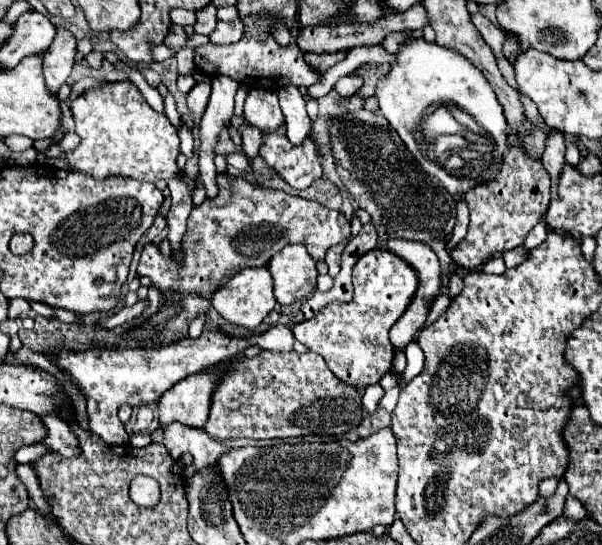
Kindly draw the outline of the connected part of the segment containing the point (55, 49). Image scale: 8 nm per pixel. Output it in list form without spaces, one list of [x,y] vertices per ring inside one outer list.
[[[57,28],[57,34],[51,46],[41,54],[43,58],[43,74],[51,92],[57,94],[59,86],[69,78],[71,68],[75,64],[77,42],[69,28]]]

